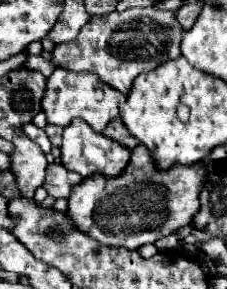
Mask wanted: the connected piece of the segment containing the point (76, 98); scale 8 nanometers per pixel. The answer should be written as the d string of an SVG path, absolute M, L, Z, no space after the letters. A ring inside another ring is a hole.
M56 68L56 72L48 78L42 108L48 116L48 124L66 128L74 118L82 118L94 132L102 132L108 126L108 122L118 116L118 106L124 100L126 96L122 92L102 82L96 74L70 72L66 68Z

